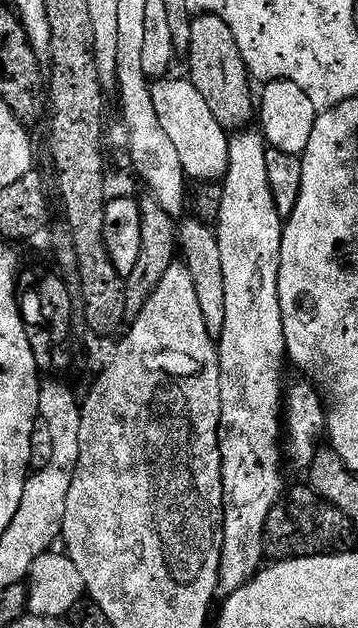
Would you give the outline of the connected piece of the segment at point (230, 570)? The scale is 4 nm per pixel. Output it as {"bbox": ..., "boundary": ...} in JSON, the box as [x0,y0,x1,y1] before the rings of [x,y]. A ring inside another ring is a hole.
{"bbox":[217,130,287,594],"boundary":[[[241,130],[234,133],[230,138],[229,158],[231,164],[227,168],[227,174],[222,181],[221,187],[223,192],[219,196],[220,202],[220,218],[217,223],[217,235],[219,237],[219,245],[221,246],[221,267],[225,274],[225,326],[223,333],[217,337],[217,347],[219,349],[219,365],[221,366],[221,426],[219,427],[219,449],[221,450],[221,462],[223,463],[223,497],[225,498],[225,522],[223,523],[223,549],[221,550],[221,570],[219,571],[219,592],[223,594],[230,594],[236,592],[237,589],[243,588],[249,581],[255,579],[256,572],[260,571],[263,560],[263,540],[267,536],[267,519],[269,514],[274,512],[283,492],[283,460],[285,464],[285,448],[281,441],[285,436],[285,383],[283,384],[283,360],[285,364],[285,357],[287,356],[287,343],[285,342],[285,334],[283,333],[283,315],[281,314],[281,302],[279,301],[279,255],[281,254],[281,242],[283,241],[283,225],[285,223],[284,217],[281,215],[281,209],[273,202],[273,190],[271,189],[271,175],[265,171],[265,154],[267,153],[268,145],[265,143],[262,135],[258,131]]]}

